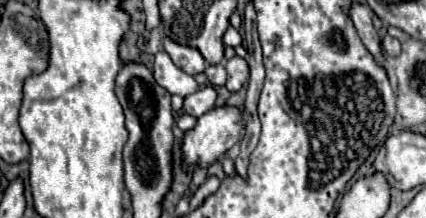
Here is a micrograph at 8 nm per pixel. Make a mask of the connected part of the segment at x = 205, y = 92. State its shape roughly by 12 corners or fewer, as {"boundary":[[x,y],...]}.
{"boundary":[[202,86],[184,98],[184,112],[200,118],[214,108],[216,90]]}

